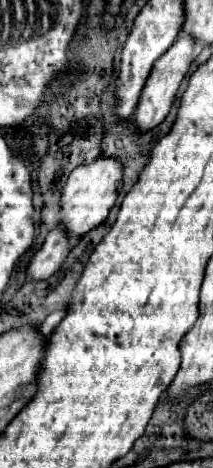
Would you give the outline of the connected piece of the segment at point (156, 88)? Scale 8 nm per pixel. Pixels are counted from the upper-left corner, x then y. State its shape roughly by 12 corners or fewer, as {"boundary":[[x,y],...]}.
{"boundary":[[178,36],[144,88],[132,124],[154,130],[186,76],[194,40]]}

